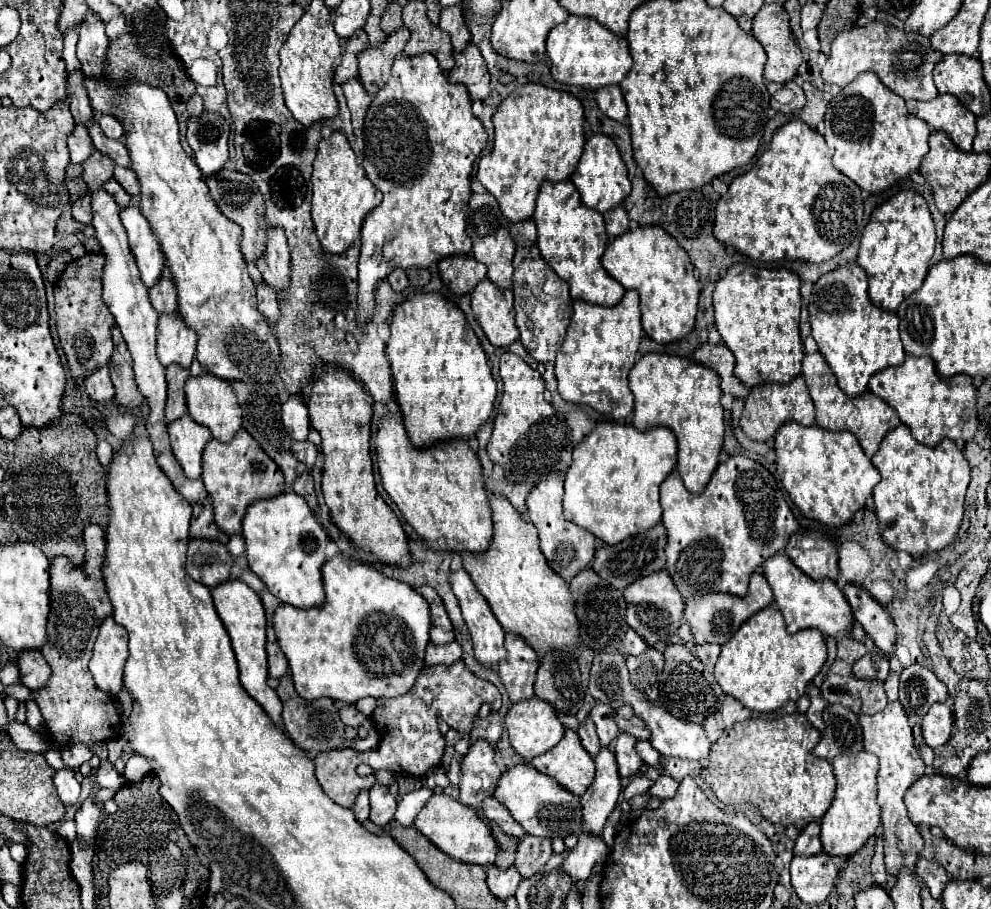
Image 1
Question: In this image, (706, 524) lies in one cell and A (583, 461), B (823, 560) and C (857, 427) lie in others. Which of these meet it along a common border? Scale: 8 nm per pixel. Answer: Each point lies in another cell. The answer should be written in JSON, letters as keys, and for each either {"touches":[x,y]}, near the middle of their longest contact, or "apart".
{"A":{"touches":[658,493]},"B":{"touches":[789,539]},"C":"apart"}

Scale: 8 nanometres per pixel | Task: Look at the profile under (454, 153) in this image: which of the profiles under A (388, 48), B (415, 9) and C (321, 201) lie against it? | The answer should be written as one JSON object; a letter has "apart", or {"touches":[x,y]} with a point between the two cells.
{"A":{"touches":[389,75]},"B":{"touches":[431,54]},"C":{"touches":[376,206]}}

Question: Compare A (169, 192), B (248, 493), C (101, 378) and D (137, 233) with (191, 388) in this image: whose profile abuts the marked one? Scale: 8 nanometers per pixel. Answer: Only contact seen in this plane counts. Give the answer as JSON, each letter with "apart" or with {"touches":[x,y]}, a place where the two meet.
{"A":{"touches":[217,377]},"B":{"touches":[227,441]},"C":"apart","D":"apart"}

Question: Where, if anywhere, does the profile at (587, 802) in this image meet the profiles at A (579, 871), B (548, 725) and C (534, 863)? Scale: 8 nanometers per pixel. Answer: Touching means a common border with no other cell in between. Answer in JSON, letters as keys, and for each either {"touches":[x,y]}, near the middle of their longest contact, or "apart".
{"A":{"touches":[591,834]},"B":"apart","C":"apart"}

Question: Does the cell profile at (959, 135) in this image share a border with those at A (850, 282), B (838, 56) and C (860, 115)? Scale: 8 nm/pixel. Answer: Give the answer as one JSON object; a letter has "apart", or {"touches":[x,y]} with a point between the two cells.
{"A":"apart","B":{"touches":[922,100]},"C":{"touches":[917,116]}}

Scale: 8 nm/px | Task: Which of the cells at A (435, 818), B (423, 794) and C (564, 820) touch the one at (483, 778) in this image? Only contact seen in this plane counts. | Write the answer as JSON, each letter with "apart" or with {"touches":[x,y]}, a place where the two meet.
{"A":{"touches":[469,806]},"B":"apart","C":{"touches":[495,782]}}

